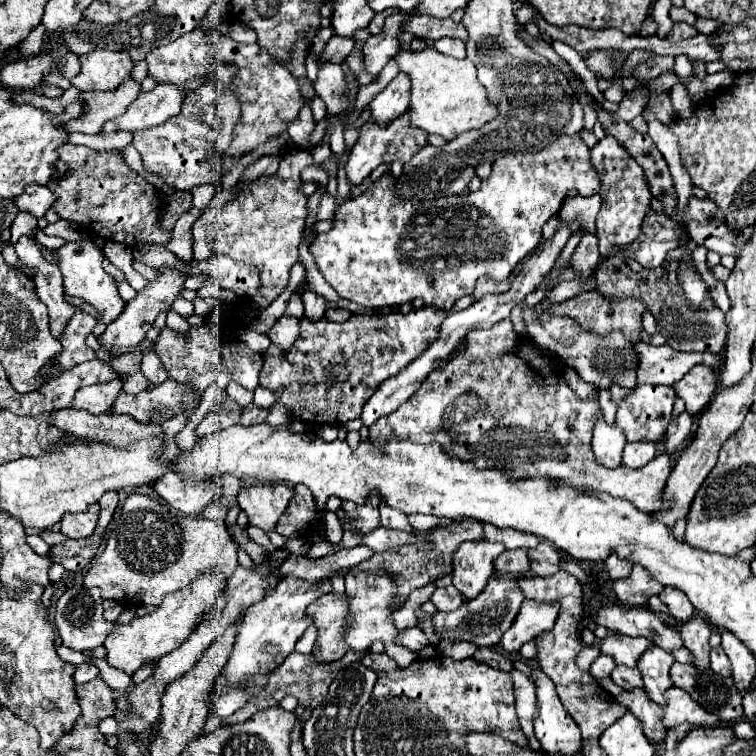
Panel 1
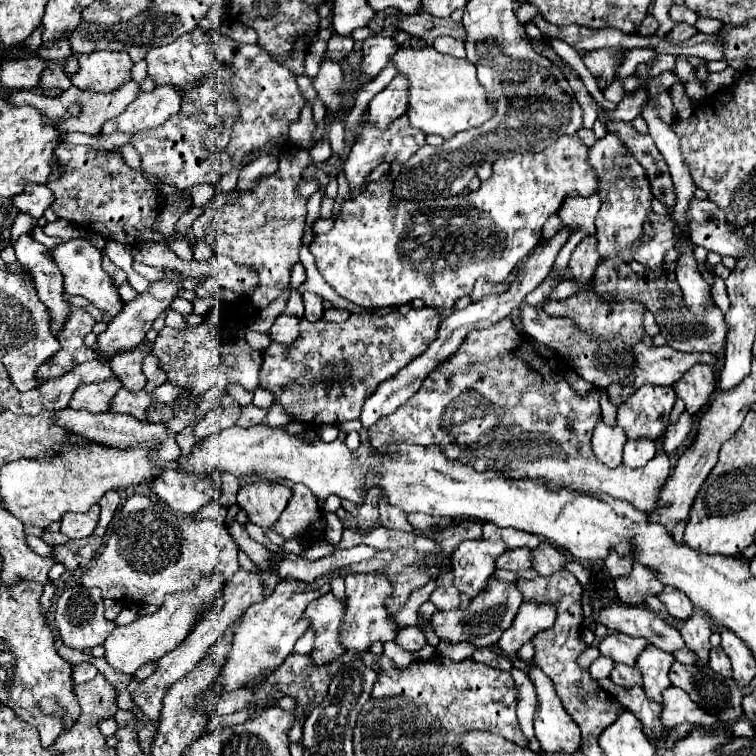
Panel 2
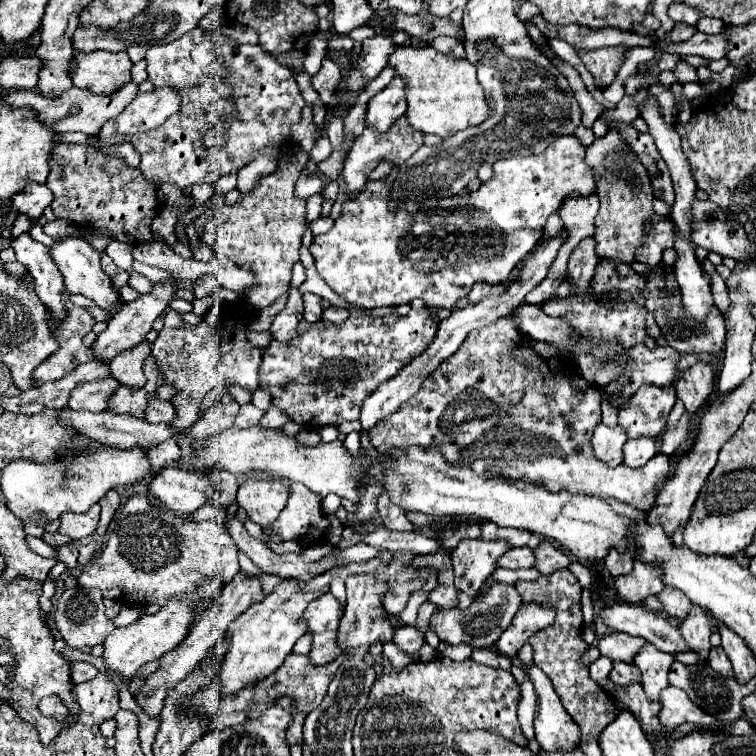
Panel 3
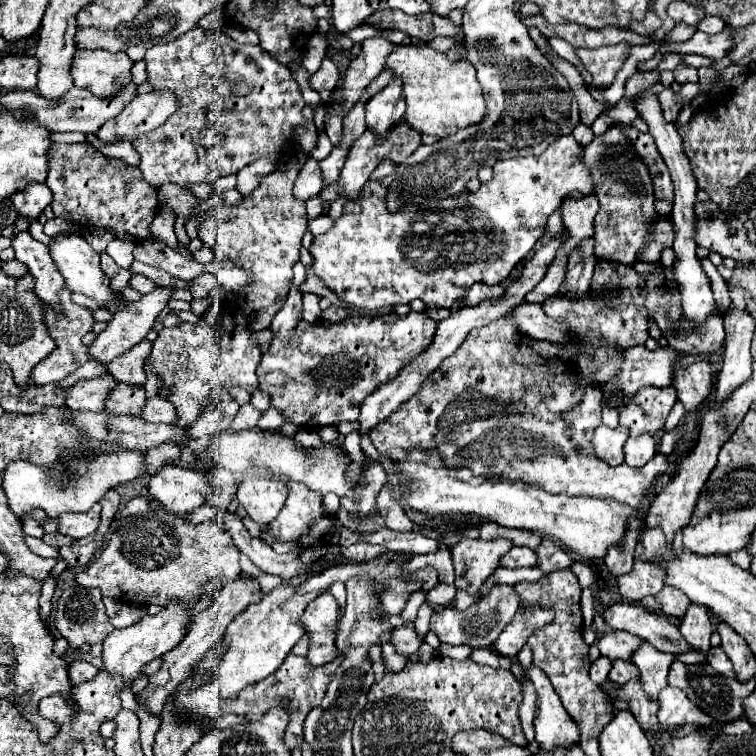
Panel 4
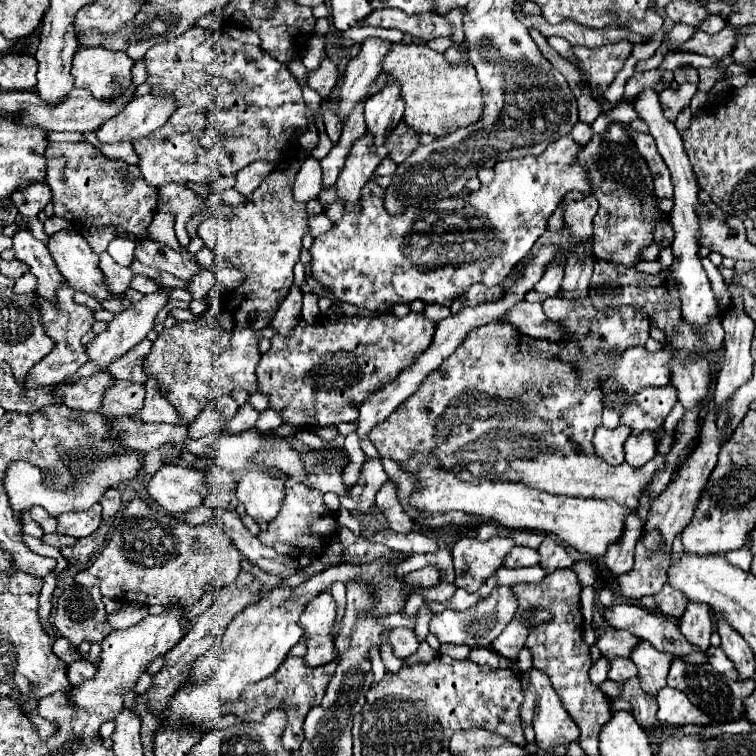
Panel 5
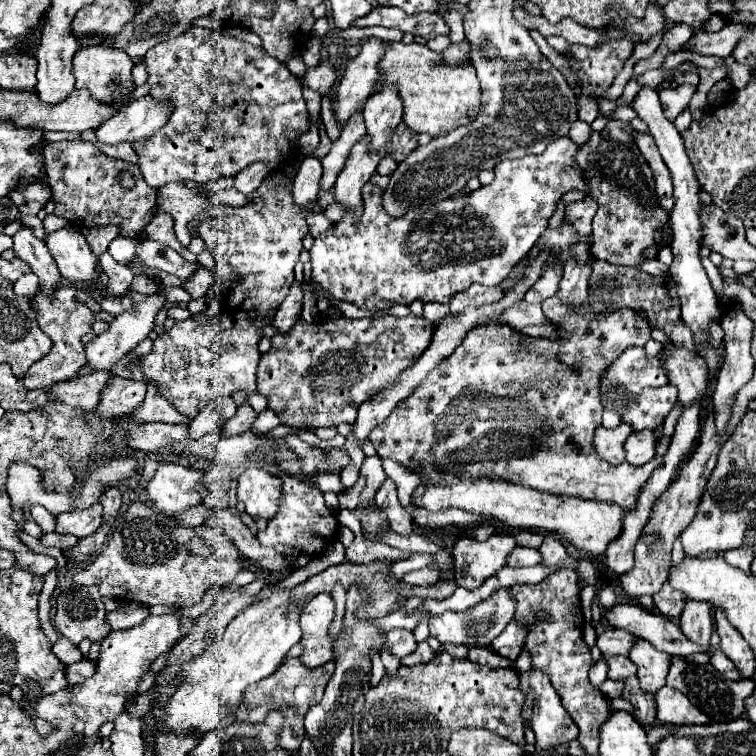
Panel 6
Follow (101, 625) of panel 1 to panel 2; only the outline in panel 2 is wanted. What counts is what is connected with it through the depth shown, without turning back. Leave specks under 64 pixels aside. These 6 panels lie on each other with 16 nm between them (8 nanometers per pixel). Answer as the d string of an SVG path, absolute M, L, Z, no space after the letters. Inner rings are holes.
M70 588L66 590L58 602L56 602L56 614L54 614L54 624L64 640L66 646L84 650L84 648L94 648L106 640L106 636L114 630L114 624L106 620L104 616L104 604L102 604L102 594L98 588Z

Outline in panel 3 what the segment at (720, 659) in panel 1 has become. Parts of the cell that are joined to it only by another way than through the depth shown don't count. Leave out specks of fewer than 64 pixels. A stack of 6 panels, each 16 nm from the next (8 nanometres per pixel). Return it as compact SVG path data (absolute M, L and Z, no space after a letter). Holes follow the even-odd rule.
M718 646L718 648L710 648L710 654L708 654L708 664L720 672L722 676L728 676L728 678L734 678L734 672L732 672L732 664L728 660L728 656L724 654L724 650Z

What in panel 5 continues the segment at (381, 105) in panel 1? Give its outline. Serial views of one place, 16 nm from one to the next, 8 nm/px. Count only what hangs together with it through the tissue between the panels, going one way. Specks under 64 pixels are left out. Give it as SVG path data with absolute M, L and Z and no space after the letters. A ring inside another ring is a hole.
M396 84L384 86L378 94L370 96L364 104L364 118L366 118L366 130L372 132L372 144L376 148L388 140L388 134L392 134L392 128L400 124L404 114L404 102L400 98L400 88Z

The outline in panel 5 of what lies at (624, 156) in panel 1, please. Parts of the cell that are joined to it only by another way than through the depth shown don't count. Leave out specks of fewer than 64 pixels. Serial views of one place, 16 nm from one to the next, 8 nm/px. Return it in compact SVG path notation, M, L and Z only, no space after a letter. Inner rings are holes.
M610 122L602 134L594 134L590 142L580 148L576 160L586 168L590 194L600 204L594 216L594 258L622 266L636 266L644 260L640 252L654 240L652 230L656 230L656 224L666 222L668 214L656 206L658 198L654 194L652 172L646 160L636 152L636 144L632 144L628 132L630 124Z

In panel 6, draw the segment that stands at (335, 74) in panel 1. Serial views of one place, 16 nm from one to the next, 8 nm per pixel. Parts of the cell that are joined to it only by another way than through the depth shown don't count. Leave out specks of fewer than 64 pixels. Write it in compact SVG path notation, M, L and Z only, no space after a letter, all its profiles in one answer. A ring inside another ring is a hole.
M322 62L316 68L308 68L300 80L304 86L308 86L320 94L326 94L336 82L336 70L330 62Z

